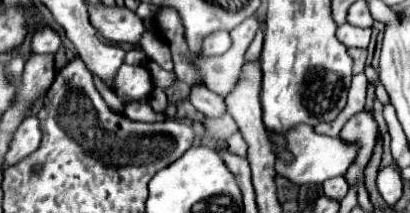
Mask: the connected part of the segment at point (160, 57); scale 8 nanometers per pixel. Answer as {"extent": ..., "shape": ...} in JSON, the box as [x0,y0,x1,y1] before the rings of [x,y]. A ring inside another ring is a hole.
{"extent":[140,31,174,71],"shape":[[[148,31],[144,33],[144,41],[140,45],[144,49],[144,53],[148,55],[150,61],[158,63],[162,69],[166,71],[172,71],[174,69],[174,63],[172,63],[172,51],[168,45],[164,45],[164,39],[160,39],[156,33]]]}

